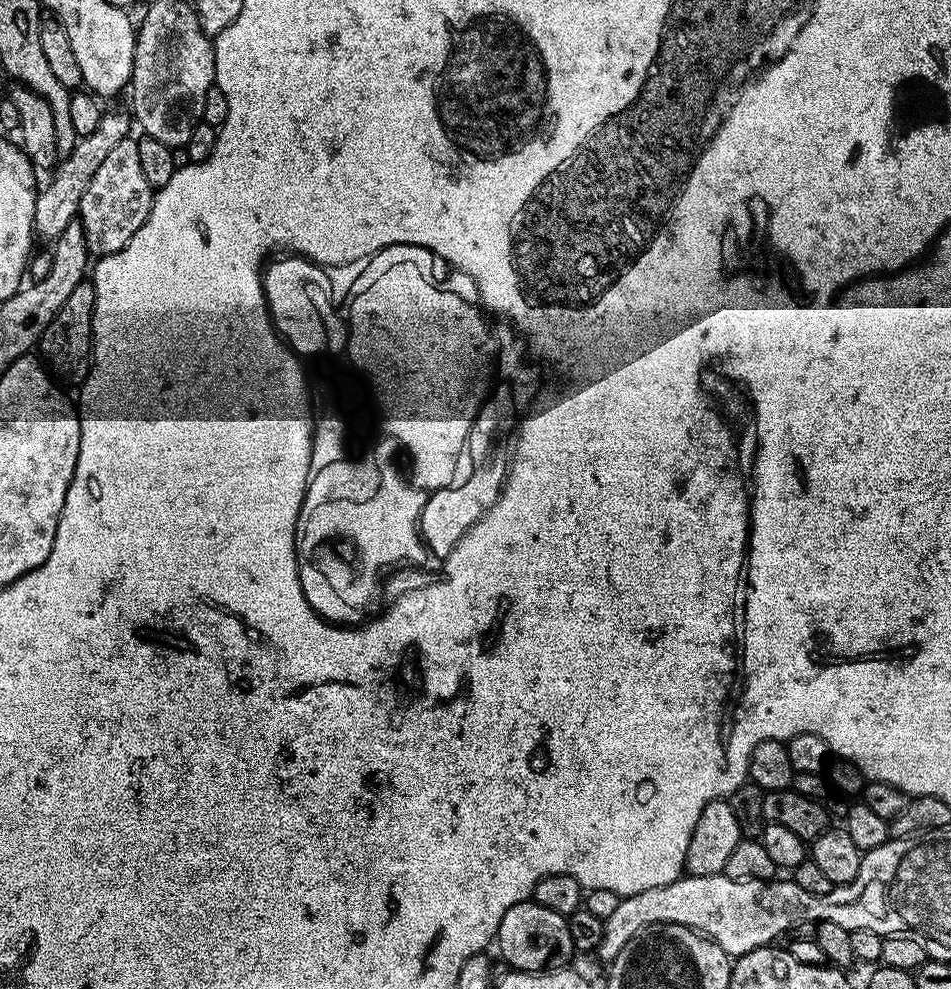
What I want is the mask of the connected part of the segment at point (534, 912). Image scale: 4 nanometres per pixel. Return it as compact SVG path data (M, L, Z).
M531 898L506 910L496 932L495 943L500 944L500 956L509 964L507 967L517 972L559 970L574 956L568 917L554 914L554 910L546 910L546 906L538 906Z

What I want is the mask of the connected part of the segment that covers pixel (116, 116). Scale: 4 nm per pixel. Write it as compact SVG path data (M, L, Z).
M105 110L102 114L102 122L98 122L98 130L94 130L94 134L79 137L74 150L70 150L70 154L55 165L54 171L51 173L51 175L53 174L52 181L45 188L43 185L37 191L32 230L39 239L41 236L45 242L56 240L58 234L62 234L62 230L66 230L66 226L70 226L70 222L77 219L82 194L86 194L86 186L90 186L94 174L98 174L98 166L102 166L102 162L106 162L110 150L114 150L114 146L118 146L118 142L129 139L128 120L130 124L130 116L127 111L124 112Z

